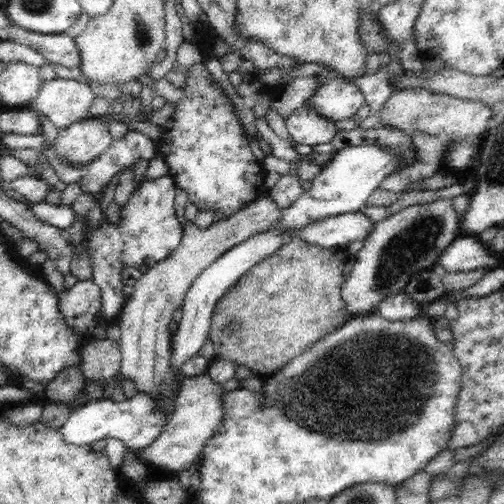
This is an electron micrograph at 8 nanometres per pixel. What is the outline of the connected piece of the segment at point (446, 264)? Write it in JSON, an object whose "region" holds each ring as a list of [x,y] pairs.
{"region":[[[459,236],[454,242],[440,255],[438,265],[442,265],[447,272],[468,272],[469,270],[489,270],[498,268],[500,260],[494,254],[488,253],[482,241],[477,236]]]}

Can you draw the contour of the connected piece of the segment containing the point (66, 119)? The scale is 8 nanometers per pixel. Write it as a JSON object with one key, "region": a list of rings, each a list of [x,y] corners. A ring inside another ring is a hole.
{"region":[[[56,77],[40,83],[38,94],[28,108],[42,112],[59,131],[88,119],[94,95],[88,83]]]}

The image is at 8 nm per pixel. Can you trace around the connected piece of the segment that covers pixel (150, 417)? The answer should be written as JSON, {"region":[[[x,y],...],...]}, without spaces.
{"region":[[[138,392],[122,402],[111,399],[94,400],[74,409],[61,426],[62,439],[70,445],[86,446],[102,438],[118,438],[125,442],[134,452],[144,451],[164,430],[166,424],[166,407],[156,403],[151,394]]]}

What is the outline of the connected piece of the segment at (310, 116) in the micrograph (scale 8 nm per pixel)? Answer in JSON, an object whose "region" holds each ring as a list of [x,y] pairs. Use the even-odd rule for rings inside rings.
{"region":[[[305,103],[293,112],[286,119],[286,127],[296,144],[326,144],[338,132],[336,124],[318,115]]]}

